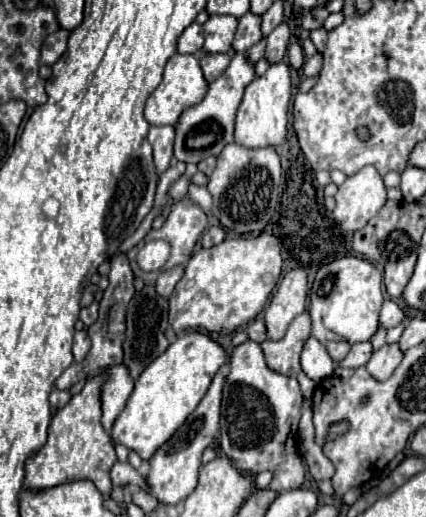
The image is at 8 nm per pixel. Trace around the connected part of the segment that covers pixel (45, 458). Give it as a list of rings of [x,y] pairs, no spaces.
[[[93,375],[85,383],[83,391],[75,395],[63,409],[59,409],[49,425],[49,439],[43,449],[27,461],[25,467],[25,483],[23,489],[29,491],[43,491],[51,489],[69,481],[89,479],[101,491],[101,495],[111,493],[111,479],[109,471],[117,461],[115,447],[111,443],[109,433],[105,433],[101,425],[101,385],[105,377]]]

